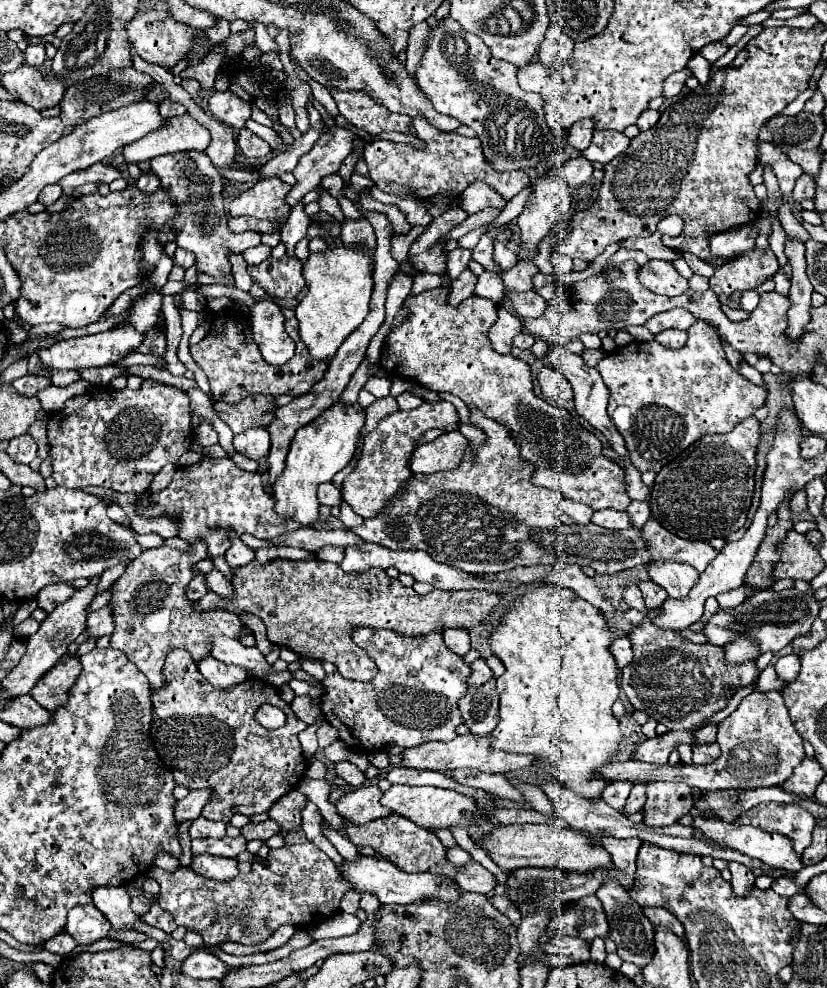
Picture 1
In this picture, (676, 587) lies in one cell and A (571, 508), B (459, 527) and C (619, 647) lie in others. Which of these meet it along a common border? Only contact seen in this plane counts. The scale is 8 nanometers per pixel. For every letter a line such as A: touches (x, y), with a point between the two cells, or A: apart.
A: apart
B: touches (677, 562)
C: apart

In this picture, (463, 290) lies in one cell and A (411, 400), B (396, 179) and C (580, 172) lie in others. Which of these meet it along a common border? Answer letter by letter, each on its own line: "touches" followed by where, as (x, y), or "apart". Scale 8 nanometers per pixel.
A: apart
B: apart
C: apart

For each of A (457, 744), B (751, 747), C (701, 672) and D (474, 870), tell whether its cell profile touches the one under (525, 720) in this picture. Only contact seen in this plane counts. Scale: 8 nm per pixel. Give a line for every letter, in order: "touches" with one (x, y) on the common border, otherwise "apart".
A: touches (498, 749)
B: touches (600, 773)
C: touches (620, 678)
D: apart

